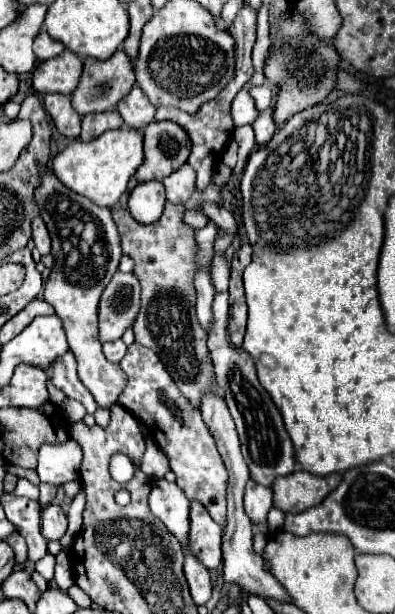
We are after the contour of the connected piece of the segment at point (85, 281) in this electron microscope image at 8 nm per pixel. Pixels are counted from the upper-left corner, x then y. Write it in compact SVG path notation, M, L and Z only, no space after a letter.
M40 165L38 173L40 185L34 189L34 201L50 231L54 257L54 267L46 281L44 299L62 319L70 351L78 361L80 381L88 387L100 407L112 407L126 385L126 377L124 371L116 363L108 361L102 353L102 345L98 341L98 303L122 257L118 231L108 207L100 207L88 197L82 197L64 187L64 183L60 183L46 165Z

